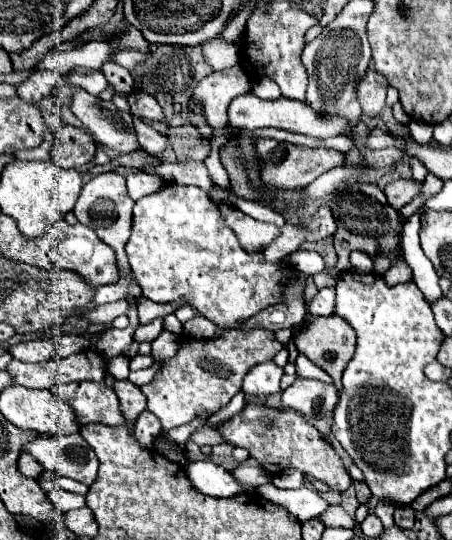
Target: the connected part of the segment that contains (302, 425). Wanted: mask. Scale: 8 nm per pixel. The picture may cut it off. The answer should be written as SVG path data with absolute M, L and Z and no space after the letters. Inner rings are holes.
M248 404L240 414L224 422L218 432L228 440L228 444L248 450L250 456L256 458L270 476L276 476L288 468L296 468L306 476L326 482L338 492L344 492L352 482L330 442L294 410L274 410L260 404Z

